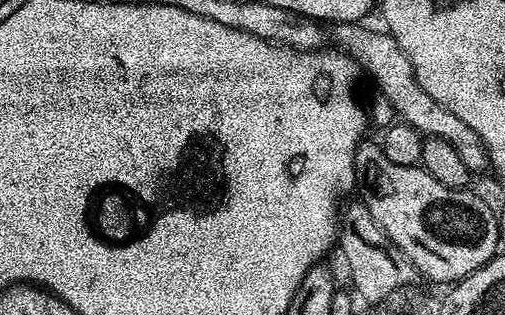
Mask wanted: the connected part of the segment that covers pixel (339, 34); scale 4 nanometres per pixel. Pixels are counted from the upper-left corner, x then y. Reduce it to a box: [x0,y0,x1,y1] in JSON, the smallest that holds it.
[330,22,488,174]

